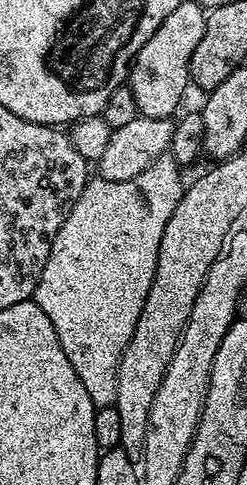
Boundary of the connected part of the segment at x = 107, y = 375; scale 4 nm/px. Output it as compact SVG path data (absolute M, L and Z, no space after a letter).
M165 154L142 170L142 174L129 180L89 179L66 222L62 222L62 230L58 230L51 241L50 258L46 258L42 278L38 278L34 302L42 314L50 318L50 326L54 326L58 342L62 342L62 350L66 358L70 358L70 366L74 366L74 374L78 374L86 394L90 394L90 402L94 402L97 409L104 410L107 404L108 407L115 405L118 366L134 334L134 326L138 326L138 314L142 314L142 306L146 306L146 294L150 294L154 282L162 230L166 230L174 206L178 206L184 197L186 184L180 181L180 172L181 167L172 156Z

